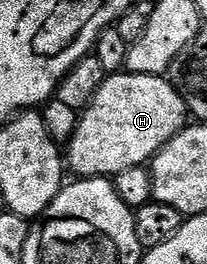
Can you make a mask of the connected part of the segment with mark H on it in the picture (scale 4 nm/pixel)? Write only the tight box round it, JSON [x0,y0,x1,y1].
[67,71,187,178]

